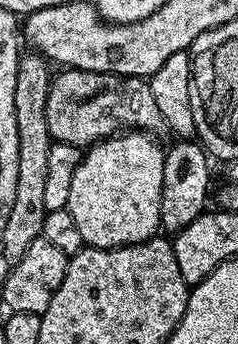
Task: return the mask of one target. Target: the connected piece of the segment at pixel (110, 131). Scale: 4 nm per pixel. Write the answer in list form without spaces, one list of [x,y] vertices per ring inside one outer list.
[[[62,69],[59,72],[50,80],[46,105],[48,133],[53,142],[86,149],[127,129],[154,133],[163,126],[160,109],[156,109],[152,89],[145,78],[109,75],[107,71]]]

